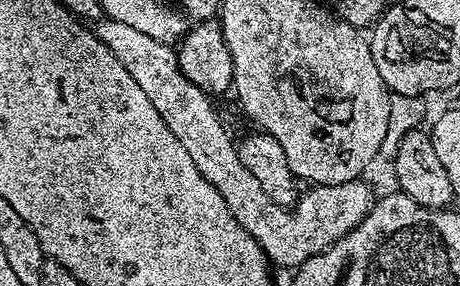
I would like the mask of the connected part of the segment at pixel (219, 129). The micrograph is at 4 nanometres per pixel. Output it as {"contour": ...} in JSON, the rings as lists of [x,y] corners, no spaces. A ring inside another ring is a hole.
{"contour":[[[111,19],[95,22],[94,32],[97,39],[110,49],[114,59],[118,59],[118,63],[130,71],[134,83],[138,83],[146,99],[154,103],[154,111],[162,115],[162,123],[166,123],[174,139],[186,147],[190,159],[194,159],[194,167],[198,167],[206,183],[210,183],[210,187],[222,195],[226,207],[230,207],[230,215],[234,215],[234,219],[238,219],[238,223],[250,231],[273,266],[295,270],[306,259],[318,255],[342,239],[349,229],[353,229],[371,211],[374,196],[364,179],[309,188],[309,193],[299,194],[296,204],[291,208],[266,199],[266,191],[258,187],[258,179],[254,179],[254,175],[246,171],[242,159],[238,159],[237,142],[234,137],[232,141],[223,119],[216,114],[212,106],[213,98],[194,87],[186,75],[182,75],[176,58],[177,50],[171,44],[150,39],[150,35],[142,35],[142,31],[134,31],[134,27],[126,27],[126,23]]]}

